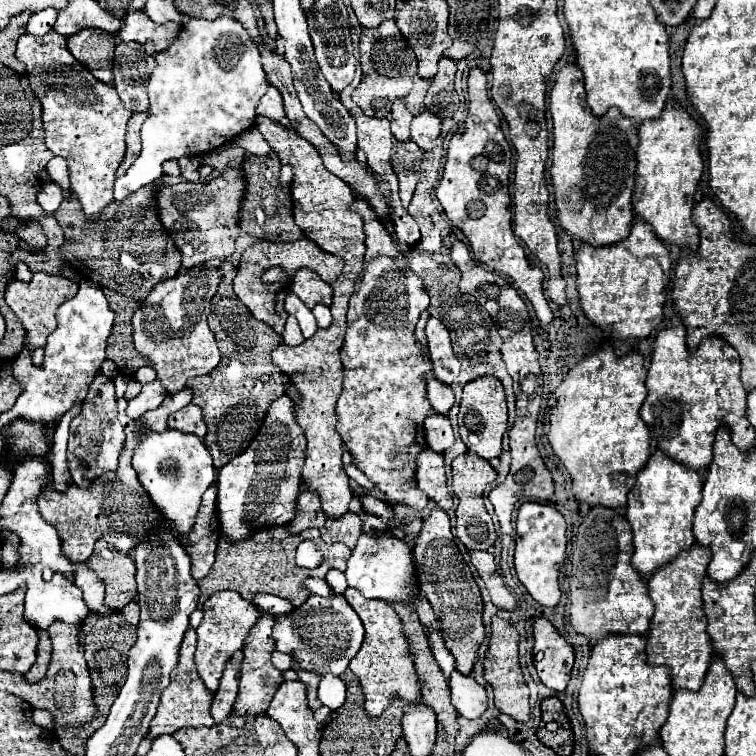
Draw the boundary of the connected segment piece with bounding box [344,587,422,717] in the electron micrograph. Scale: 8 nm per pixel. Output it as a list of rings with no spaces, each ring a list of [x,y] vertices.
[[[348,587],[344,591],[346,601],[352,605],[352,609],[358,613],[366,627],[364,643],[358,651],[358,655],[350,661],[350,671],[358,677],[362,693],[364,693],[364,709],[366,715],[378,717],[394,699],[400,699],[406,705],[420,703],[420,691],[422,683],[414,669],[414,655],[410,653],[406,635],[402,633],[402,621],[394,607],[382,599],[366,599],[356,589]]]

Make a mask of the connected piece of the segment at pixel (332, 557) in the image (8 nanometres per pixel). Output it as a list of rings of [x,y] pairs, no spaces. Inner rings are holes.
[[[276,525],[276,527],[266,527],[266,529],[256,529],[254,533],[250,533],[248,537],[244,537],[242,541],[232,541],[222,533],[220,535],[220,541],[218,541],[218,549],[216,549],[216,561],[208,573],[208,577],[200,579],[198,585],[200,585],[200,605],[216,591],[222,591],[222,589],[234,589],[238,591],[244,599],[252,599],[260,593],[272,593],[272,595],[278,595],[278,597],[286,597],[294,603],[294,607],[300,607],[306,599],[308,599],[308,591],[304,591],[300,587],[302,579],[304,577],[324,577],[328,569],[340,569],[344,571],[346,569],[346,561],[350,557],[350,549],[342,543],[336,543],[336,545],[326,545],[320,537],[320,531],[318,529],[306,529],[298,535],[292,535],[286,531],[286,525]],[[300,541],[314,541],[316,545],[322,551],[324,559],[320,563],[320,567],[315,569],[302,569],[296,565],[296,559],[294,559],[294,549],[298,547]]]

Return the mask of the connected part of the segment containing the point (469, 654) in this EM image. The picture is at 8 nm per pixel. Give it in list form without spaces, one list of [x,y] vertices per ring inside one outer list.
[[[458,645],[458,657],[456,657],[456,669],[460,673],[470,675],[472,665],[474,665],[476,653],[474,653],[474,645]]]

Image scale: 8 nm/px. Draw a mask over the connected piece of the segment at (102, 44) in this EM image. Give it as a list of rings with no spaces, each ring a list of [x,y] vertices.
[[[82,29],[68,37],[70,53],[100,81],[114,83],[112,59],[114,59],[116,37],[100,29]]]

